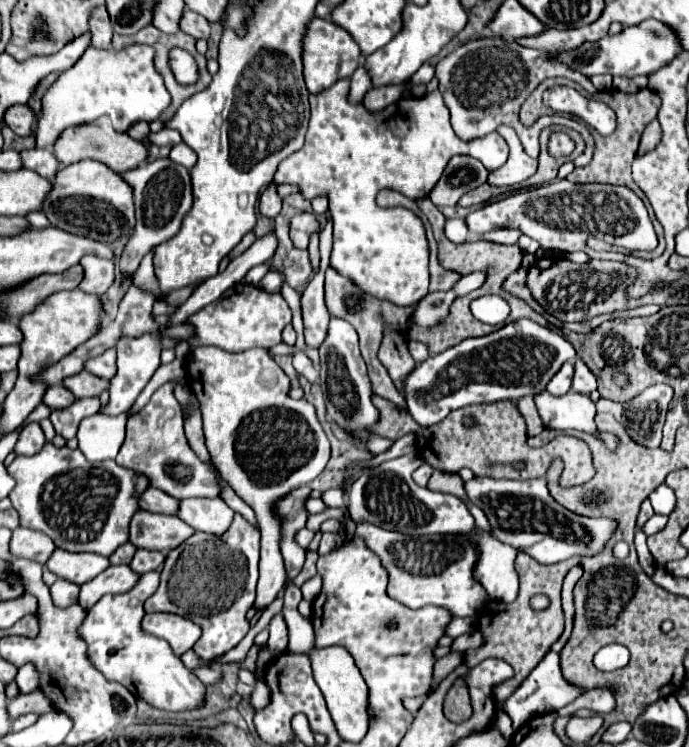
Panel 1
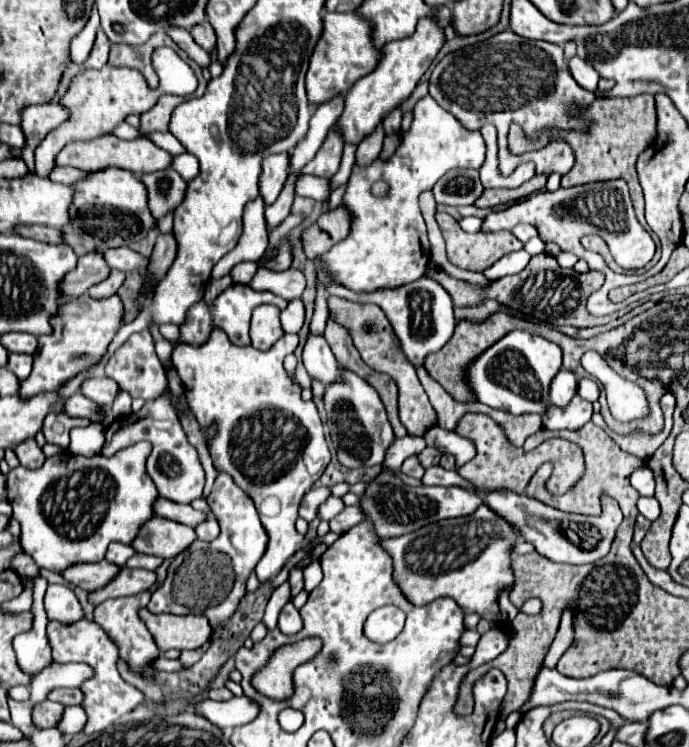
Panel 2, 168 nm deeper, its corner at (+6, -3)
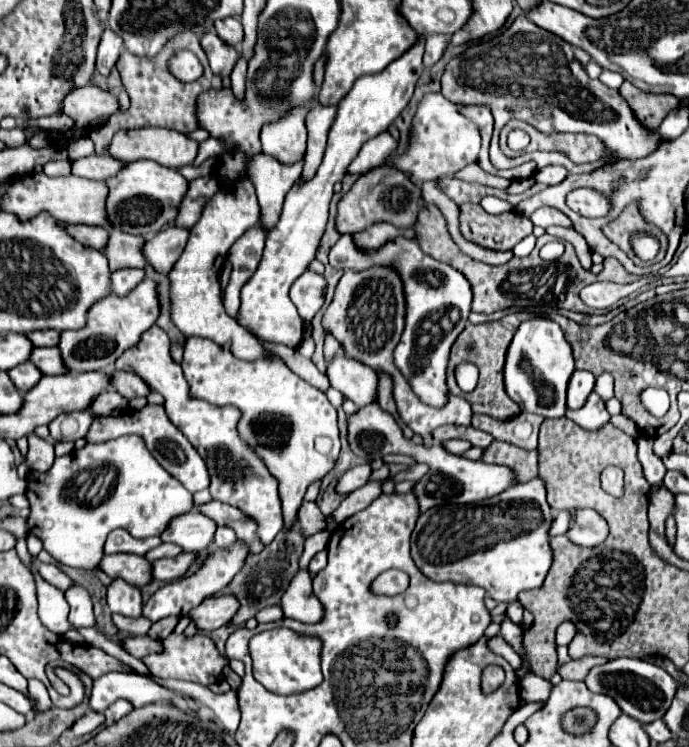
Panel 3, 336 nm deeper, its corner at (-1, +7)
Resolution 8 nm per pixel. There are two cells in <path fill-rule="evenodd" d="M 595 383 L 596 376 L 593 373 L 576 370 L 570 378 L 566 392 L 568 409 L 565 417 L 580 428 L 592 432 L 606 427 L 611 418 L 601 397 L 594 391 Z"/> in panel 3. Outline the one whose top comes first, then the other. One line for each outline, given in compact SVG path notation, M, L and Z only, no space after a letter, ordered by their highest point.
M576 370L570 378L566 392L568 409L578 410L586 404L589 395L594 392L596 376L589 371Z
M595 391L589 395L583 407L578 410L567 409L565 417L575 422L575 425L579 425L580 428L592 432L606 427L611 418L604 402L601 401L601 397Z

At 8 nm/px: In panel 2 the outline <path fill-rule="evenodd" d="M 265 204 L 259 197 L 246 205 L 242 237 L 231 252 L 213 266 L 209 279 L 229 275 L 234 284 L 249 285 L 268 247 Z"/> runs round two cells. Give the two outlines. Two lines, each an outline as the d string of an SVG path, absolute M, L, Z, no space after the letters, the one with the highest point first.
M256 197L244 209L242 237L233 250L213 266L209 279L216 280L229 275L232 267L243 261L262 262L262 256L269 244L268 234L265 204L259 197Z
M243 261L232 267L231 272L229 272L230 278L234 284L249 285L256 270L259 267L259 263L253 261Z

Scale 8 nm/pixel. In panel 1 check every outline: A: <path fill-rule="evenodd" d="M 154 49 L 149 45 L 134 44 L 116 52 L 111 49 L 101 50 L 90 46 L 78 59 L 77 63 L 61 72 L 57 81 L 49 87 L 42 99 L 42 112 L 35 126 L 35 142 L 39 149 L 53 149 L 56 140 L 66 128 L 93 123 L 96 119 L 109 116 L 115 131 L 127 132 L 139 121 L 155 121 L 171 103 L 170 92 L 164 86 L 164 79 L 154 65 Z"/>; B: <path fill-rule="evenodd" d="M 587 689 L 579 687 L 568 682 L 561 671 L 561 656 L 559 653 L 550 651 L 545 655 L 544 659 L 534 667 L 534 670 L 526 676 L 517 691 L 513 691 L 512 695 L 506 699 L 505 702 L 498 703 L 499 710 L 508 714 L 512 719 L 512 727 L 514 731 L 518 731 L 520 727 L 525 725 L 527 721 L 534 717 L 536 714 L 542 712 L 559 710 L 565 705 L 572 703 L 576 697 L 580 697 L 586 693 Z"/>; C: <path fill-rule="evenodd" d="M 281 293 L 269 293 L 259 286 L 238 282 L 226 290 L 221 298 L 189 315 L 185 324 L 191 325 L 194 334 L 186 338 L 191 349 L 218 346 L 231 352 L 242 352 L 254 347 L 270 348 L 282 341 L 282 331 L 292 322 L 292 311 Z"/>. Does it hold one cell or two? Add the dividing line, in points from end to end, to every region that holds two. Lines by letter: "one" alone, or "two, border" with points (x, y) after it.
A: one
B: one
C: one

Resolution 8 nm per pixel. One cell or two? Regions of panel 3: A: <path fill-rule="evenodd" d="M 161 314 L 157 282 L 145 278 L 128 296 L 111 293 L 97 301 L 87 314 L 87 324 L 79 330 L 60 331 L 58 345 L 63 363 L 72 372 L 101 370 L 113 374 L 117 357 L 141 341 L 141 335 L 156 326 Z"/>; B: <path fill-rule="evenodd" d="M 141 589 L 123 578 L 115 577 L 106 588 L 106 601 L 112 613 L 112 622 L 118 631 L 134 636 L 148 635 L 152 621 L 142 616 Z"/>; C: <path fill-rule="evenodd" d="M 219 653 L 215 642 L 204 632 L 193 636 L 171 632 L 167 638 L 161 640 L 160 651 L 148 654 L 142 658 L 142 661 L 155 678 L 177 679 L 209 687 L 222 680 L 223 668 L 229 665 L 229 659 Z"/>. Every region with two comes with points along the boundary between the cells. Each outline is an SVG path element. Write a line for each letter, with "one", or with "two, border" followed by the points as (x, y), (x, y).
A: one
B: two, border (112, 613), (117, 612), (130, 616), (141, 615)
C: one

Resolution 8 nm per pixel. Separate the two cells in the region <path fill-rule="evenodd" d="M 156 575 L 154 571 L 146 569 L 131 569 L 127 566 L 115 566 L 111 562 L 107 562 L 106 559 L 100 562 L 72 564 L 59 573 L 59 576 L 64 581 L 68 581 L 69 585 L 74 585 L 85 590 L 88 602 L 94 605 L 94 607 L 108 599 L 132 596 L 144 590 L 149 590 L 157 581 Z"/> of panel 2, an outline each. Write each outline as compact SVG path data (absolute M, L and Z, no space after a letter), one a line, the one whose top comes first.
M103 559L100 562L72 564L61 570L59 576L68 581L69 585L77 586L88 593L105 586L119 570L121 566L115 566Z
M127 566L121 567L119 573L107 582L105 586L87 593L88 602L98 606L108 599L116 599L132 596L149 590L157 581L157 574L146 569L131 569Z

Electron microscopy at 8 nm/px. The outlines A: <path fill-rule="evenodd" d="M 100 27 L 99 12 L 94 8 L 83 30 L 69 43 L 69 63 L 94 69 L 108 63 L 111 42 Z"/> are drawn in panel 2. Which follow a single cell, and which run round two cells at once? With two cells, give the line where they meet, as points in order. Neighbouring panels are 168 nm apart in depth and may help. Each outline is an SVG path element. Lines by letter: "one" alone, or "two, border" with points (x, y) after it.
A: two, border (99, 28), (95, 33), (91, 50), (83, 66)

